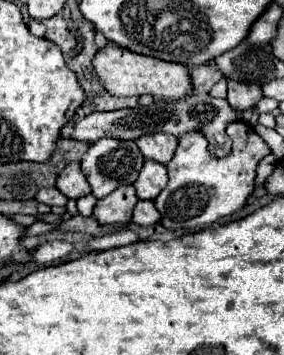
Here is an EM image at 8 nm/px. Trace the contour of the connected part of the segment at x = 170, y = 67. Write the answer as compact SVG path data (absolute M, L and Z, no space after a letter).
M108 42L108 46L104 50L100 50L94 60L92 60L98 78L102 80L104 88L112 94L112 96L142 96L142 94L150 94L154 98L172 98L172 100L180 100L188 94L192 94L192 82L190 82L190 74L188 68L176 62L164 62L164 60L156 60L150 56L140 56L134 54L126 48L114 46L112 42Z

